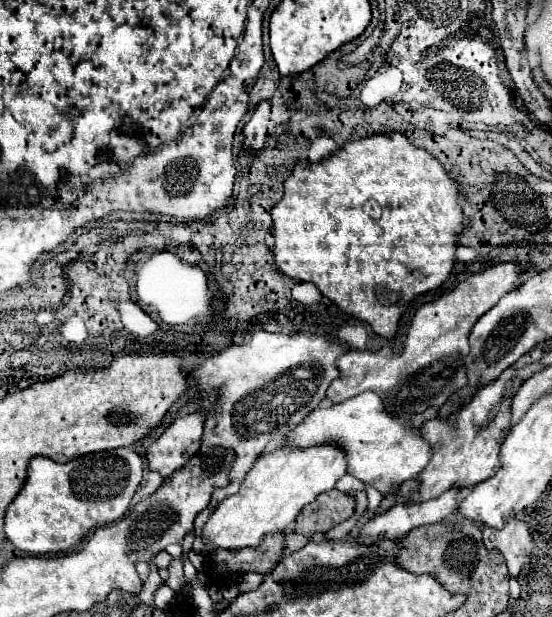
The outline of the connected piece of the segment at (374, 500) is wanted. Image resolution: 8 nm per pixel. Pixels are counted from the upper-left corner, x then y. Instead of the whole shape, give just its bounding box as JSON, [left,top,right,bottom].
[364,484,382,518]

